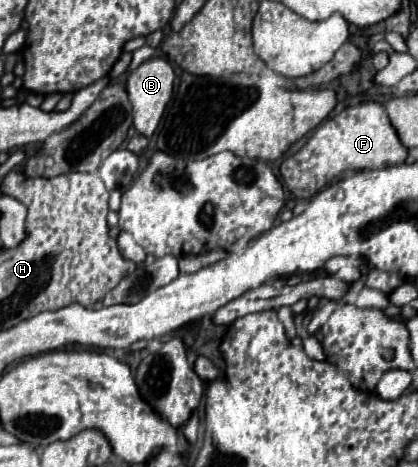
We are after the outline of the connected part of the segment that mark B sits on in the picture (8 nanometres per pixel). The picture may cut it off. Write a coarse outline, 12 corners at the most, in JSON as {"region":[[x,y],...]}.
{"region":[[166,59],[144,61],[126,77],[134,129],[150,137],[172,97]]}

